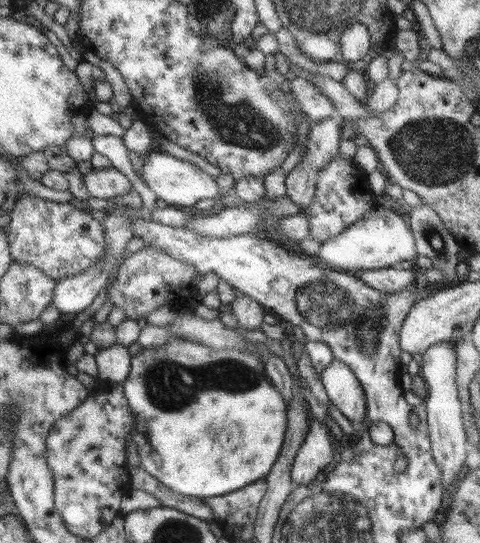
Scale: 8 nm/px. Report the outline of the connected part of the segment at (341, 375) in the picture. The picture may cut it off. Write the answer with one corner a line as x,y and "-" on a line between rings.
333,359
323,370
321,379
331,403
353,423
355,431
361,433
365,426
367,400
357,376
345,363

